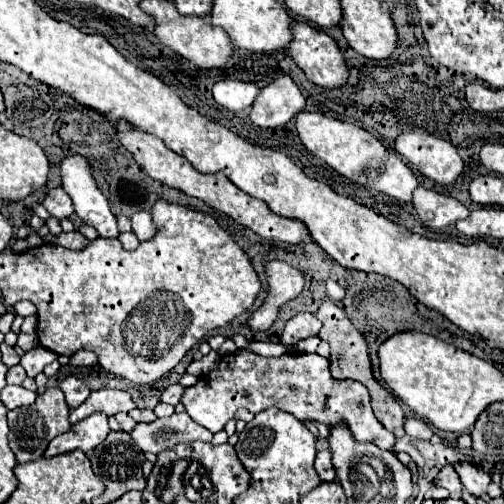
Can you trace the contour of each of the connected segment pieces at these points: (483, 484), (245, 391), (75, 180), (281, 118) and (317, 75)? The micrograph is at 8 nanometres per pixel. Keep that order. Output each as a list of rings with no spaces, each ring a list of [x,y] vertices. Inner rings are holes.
[[[463,461],[463,463],[455,463],[453,465],[461,483],[465,485],[465,489],[471,493],[471,495],[483,495],[487,491],[487,485],[491,483],[491,475],[485,471],[485,469],[479,469],[477,465],[469,463],[469,461]]]
[[[239,349],[231,355],[225,355],[221,359],[219,367],[213,369],[211,373],[207,373],[207,375],[203,375],[201,381],[195,387],[187,387],[185,393],[183,393],[181,403],[183,403],[185,411],[191,415],[191,419],[195,423],[207,427],[211,433],[221,431],[225,427],[225,423],[241,407],[245,407],[253,415],[269,409],[269,407],[277,407],[277,409],[283,409],[283,411],[295,415],[299,421],[311,419],[311,421],[323,421],[327,425],[335,425],[335,423],[345,421],[357,441],[373,441],[377,447],[381,447],[385,451],[393,451],[393,445],[395,445],[395,437],[373,415],[367,389],[357,381],[337,381],[337,379],[333,379],[331,373],[329,373],[329,361],[321,355],[317,355],[317,353],[313,353],[313,355],[285,353],[281,357],[261,357],[261,355],[255,355],[251,351]]]
[[[73,155],[61,163],[63,189],[73,199],[75,213],[91,227],[99,231],[101,237],[119,237],[117,217],[109,209],[109,201],[97,189],[91,175],[91,165],[85,157]]]
[[[289,75],[277,77],[273,83],[261,89],[251,105],[249,119],[259,127],[287,125],[299,111],[305,109],[305,97]]]
[[[295,23],[293,41],[289,43],[287,53],[303,69],[307,79],[313,81],[315,85],[325,87],[325,89],[335,89],[335,87],[343,87],[347,83],[349,69],[347,69],[347,63],[343,59],[343,53],[339,49],[339,45],[335,43],[335,39],[329,37],[327,33],[323,33],[321,29],[315,29],[315,27],[307,25],[307,23]]]

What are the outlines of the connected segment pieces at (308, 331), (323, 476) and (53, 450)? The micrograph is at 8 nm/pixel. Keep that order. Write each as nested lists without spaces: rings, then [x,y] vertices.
[[[299,313],[299,315],[295,315],[293,319],[287,321],[287,325],[283,329],[283,335],[281,335],[281,343],[285,347],[295,347],[301,339],[317,335],[319,329],[321,329],[321,323],[315,315]]]
[[[329,449],[317,453],[315,471],[317,471],[321,481],[333,481],[335,479],[335,471],[333,471],[333,465],[331,465],[331,451]]]
[[[93,413],[87,419],[75,423],[67,433],[55,437],[47,451],[45,457],[55,457],[61,453],[69,453],[75,449],[81,451],[93,451],[97,445],[101,445],[105,441],[105,437],[109,435],[111,427],[109,427],[109,419],[103,413]]]

